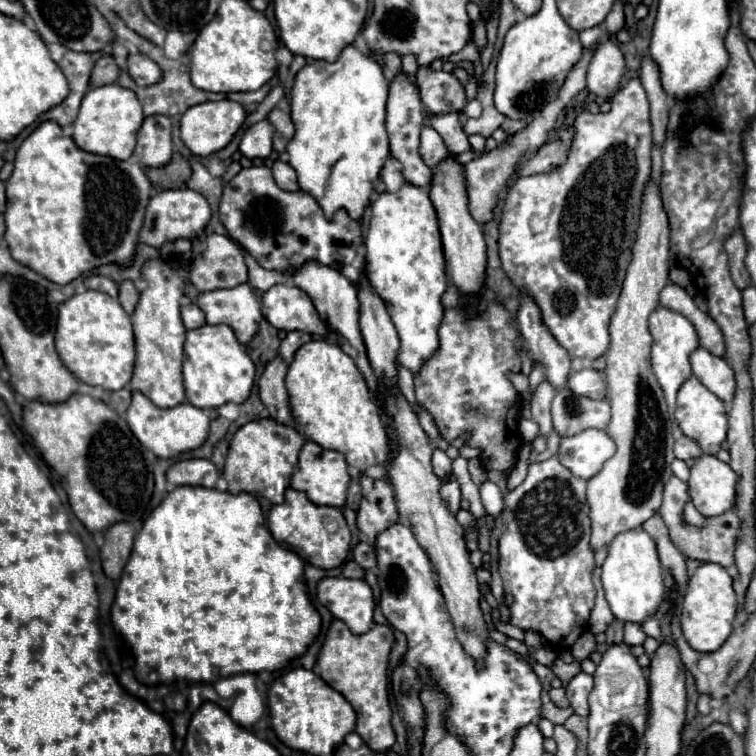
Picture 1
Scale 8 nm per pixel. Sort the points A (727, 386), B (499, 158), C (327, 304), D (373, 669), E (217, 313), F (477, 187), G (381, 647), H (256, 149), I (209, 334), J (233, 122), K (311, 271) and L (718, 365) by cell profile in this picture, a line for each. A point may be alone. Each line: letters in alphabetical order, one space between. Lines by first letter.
A L
B F
C K
D G
E
H
I
J

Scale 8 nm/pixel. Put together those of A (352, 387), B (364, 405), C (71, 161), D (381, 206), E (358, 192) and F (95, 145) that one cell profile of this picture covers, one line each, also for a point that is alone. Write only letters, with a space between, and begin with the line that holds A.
A B
C
D
E
F

